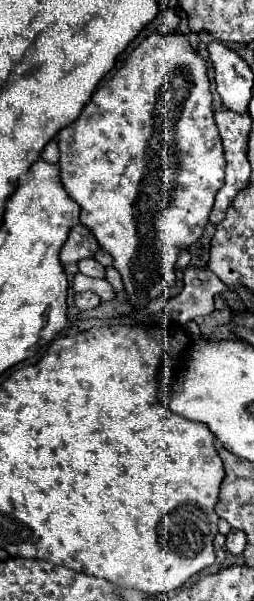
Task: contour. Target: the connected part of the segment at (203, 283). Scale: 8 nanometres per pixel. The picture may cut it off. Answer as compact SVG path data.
M187 266L183 270L183 282L183 290L175 298L169 298L165 304L171 318L179 324L187 324L193 318L211 314L215 294L227 292L227 286L217 280L217 276L207 266Z

